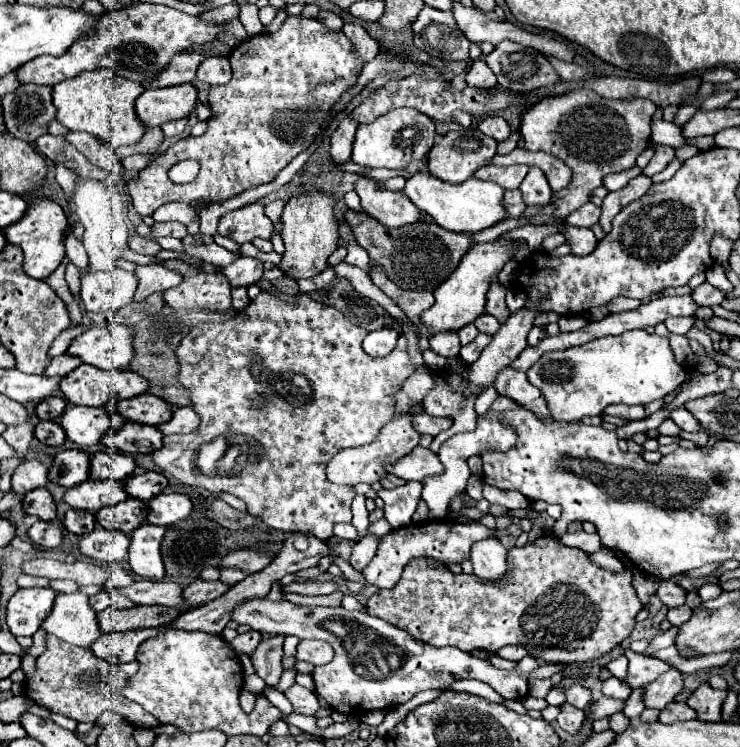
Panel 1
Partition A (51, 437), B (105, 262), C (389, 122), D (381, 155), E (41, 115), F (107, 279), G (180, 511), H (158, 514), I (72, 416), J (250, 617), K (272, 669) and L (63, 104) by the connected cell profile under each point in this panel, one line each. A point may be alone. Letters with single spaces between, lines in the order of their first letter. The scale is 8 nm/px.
A
B
C D
E
F
G H
I
J
K
L

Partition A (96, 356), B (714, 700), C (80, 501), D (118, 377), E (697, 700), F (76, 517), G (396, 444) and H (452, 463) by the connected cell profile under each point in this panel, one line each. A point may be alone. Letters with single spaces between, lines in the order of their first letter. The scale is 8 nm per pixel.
A
B E
C
D
F
G
H

